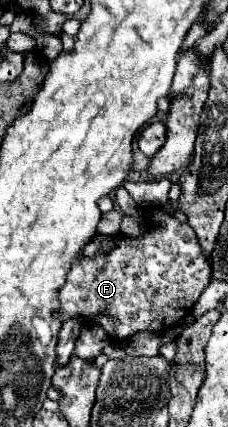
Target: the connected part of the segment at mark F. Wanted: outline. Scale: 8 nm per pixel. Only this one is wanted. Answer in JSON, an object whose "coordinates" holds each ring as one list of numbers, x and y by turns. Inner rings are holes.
{"coordinates":[[150,208,146,210,152,230,144,232,142,236,130,238,130,236,116,236,114,248,96,258,84,258,80,256,78,264,68,272,68,280,62,290,58,290,60,308,54,312,58,320,70,320,70,318,84,318,90,320,106,330,106,334,114,340,126,340,134,336,136,332,162,332,176,324,180,324,188,314,178,312,190,312,192,306,198,302,198,296,210,284,212,280,212,268,208,258,202,252,202,246,198,244,198,238,194,236,194,230,186,222,178,222,174,214,166,212,164,208]]}

